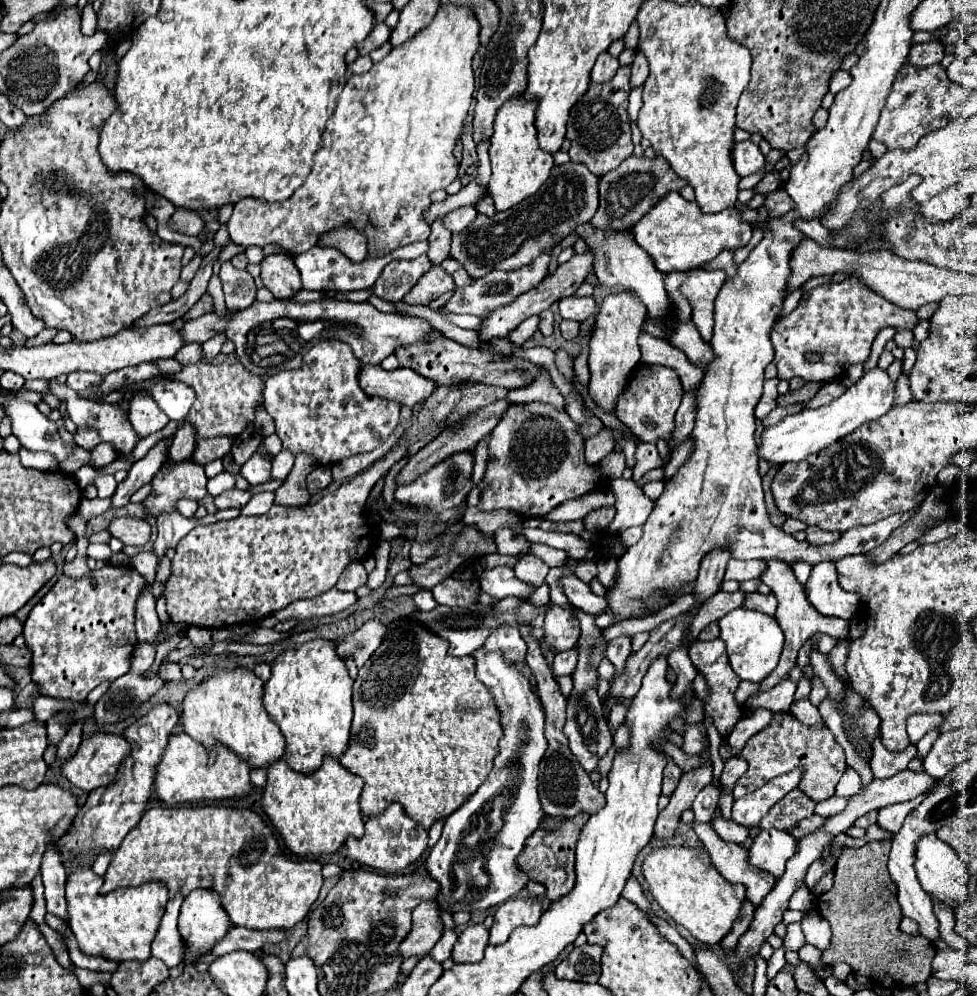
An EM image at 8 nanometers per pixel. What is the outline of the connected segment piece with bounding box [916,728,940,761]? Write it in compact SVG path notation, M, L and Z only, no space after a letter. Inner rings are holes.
M938 728L928 732L922 739L919 740L919 742L916 744L917 748L917 756L922 761L926 757L926 755L929 753L930 749L932 748L932 745L934 741L938 738L940 734L940 731Z

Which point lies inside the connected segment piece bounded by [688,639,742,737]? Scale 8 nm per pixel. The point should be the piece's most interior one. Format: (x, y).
(710, 657)

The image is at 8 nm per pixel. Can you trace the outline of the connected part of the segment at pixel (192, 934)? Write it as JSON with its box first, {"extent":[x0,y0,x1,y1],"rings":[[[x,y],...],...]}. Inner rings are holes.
{"extent":[178,889,230,963],"rings":[[[194,889],[182,903],[178,929],[186,941],[184,963],[204,955],[230,929],[230,917],[222,907],[222,897],[212,889]]]}

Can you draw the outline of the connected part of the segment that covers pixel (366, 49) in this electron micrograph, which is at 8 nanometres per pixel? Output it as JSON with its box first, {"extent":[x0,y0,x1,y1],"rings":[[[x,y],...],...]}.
{"extent":[362,23,392,55],"rings":[[[376,23],[370,37],[366,41],[362,41],[362,55],[370,55],[370,51],[382,47],[388,39],[390,39],[392,29],[386,23]]]}

